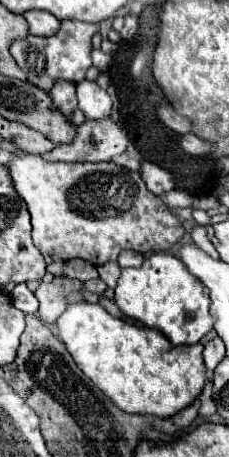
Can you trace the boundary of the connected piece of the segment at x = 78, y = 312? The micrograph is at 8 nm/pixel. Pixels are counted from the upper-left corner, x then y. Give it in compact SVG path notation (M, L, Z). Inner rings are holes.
M75 303L69 305L67 311L57 319L59 325L59 337L67 345L69 353L73 355L77 367L123 411L137 413L137 415L155 415L161 419L173 417L187 405L191 405L197 395L203 391L207 377L203 367L203 345L171 345L163 333L149 327L137 327L131 323L125 323L123 319L117 319L109 315L101 305L97 303Z

